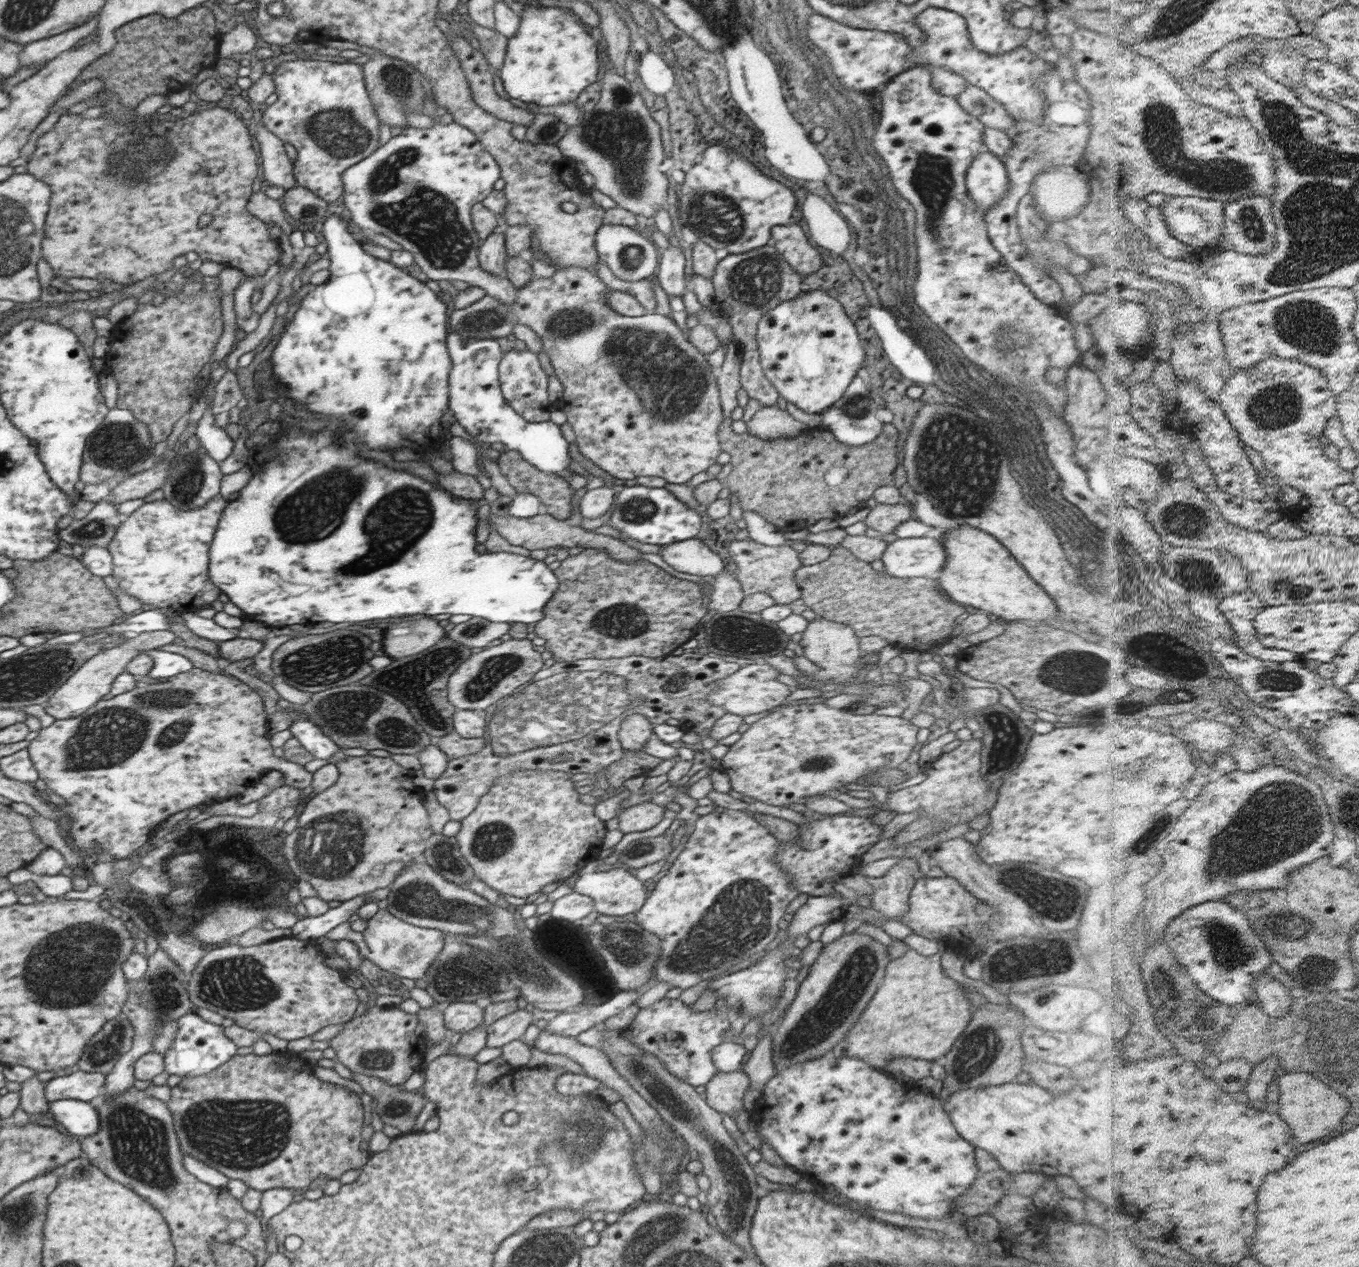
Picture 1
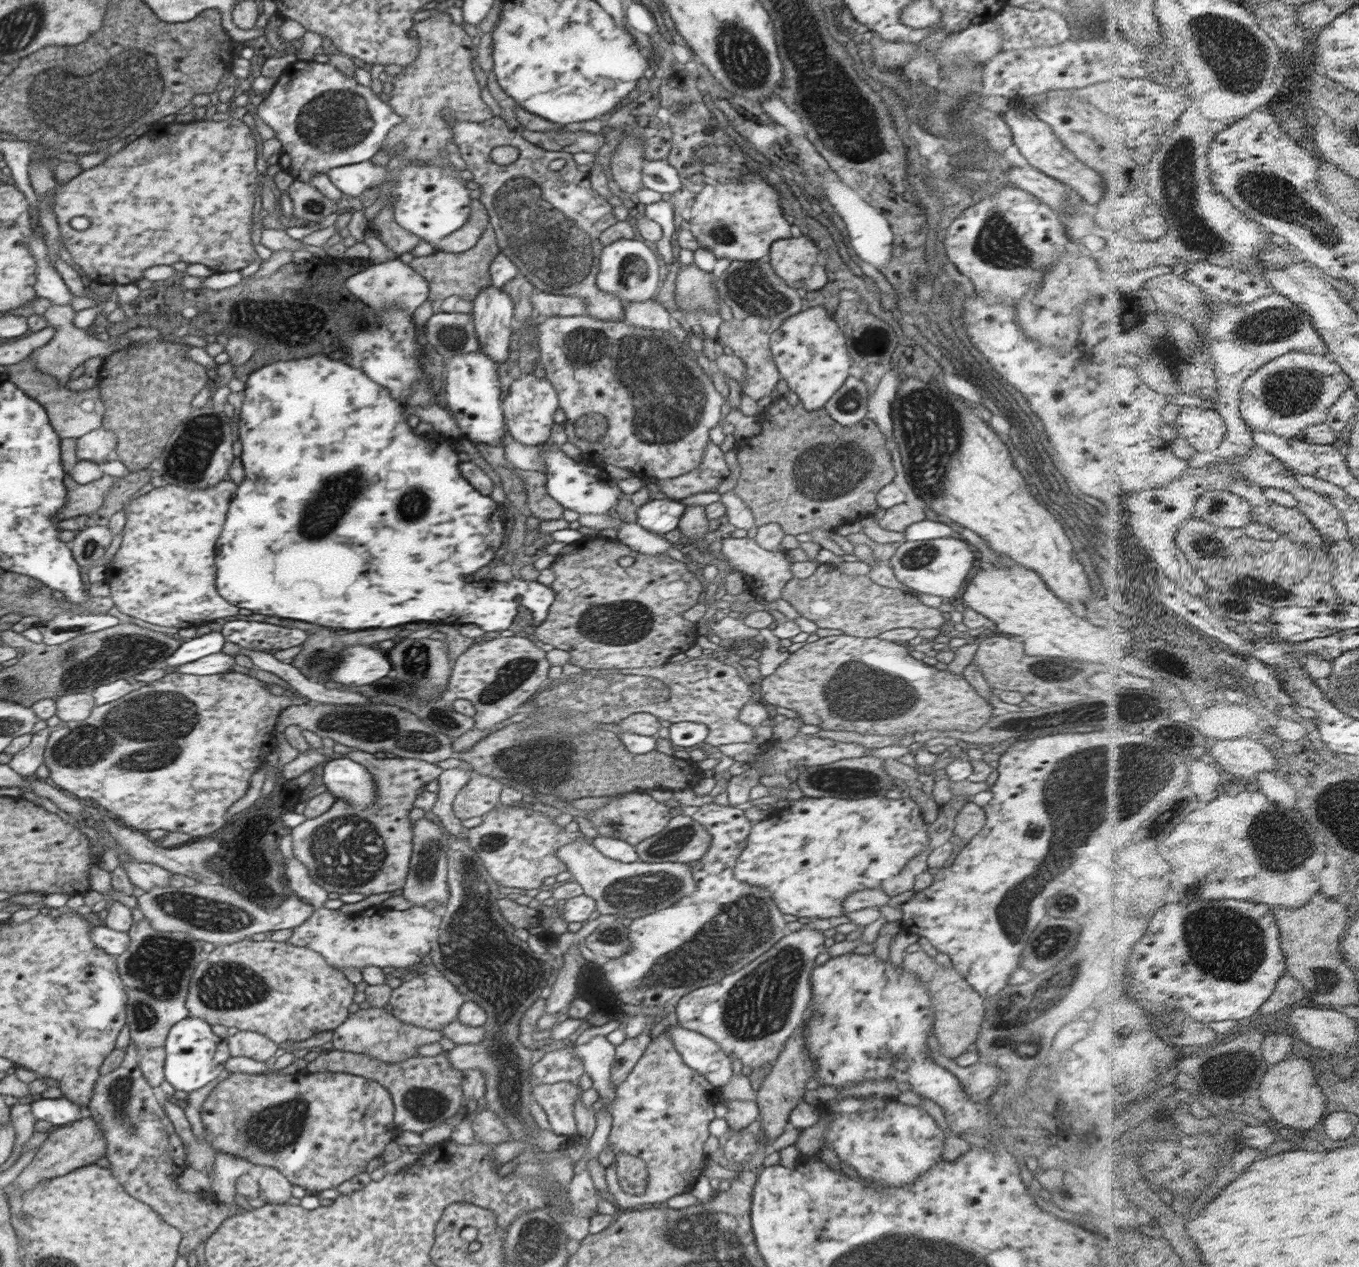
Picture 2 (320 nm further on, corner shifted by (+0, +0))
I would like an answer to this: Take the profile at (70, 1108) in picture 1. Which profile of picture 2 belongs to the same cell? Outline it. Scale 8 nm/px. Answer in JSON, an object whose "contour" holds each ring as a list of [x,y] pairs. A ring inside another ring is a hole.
{"contour":[[[66,1098],[40,1099],[31,1104],[31,1111],[37,1120],[52,1123],[56,1127],[68,1125],[82,1119],[79,1104]]]}

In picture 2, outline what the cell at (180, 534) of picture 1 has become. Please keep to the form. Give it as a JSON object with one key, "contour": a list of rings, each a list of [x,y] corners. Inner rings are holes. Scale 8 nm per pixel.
{"contour":[[[226,479],[204,490],[188,491],[173,484],[149,491],[137,499],[131,499],[126,506],[126,524],[123,529],[120,548],[110,560],[105,572],[105,582],[111,590],[111,599],[120,612],[166,628],[190,628],[208,625],[209,622],[236,616],[238,608],[222,598],[214,586],[214,548],[224,528],[230,501],[237,485]]]}

